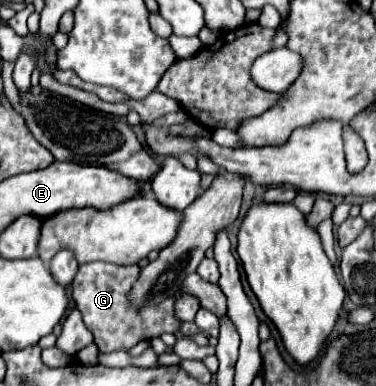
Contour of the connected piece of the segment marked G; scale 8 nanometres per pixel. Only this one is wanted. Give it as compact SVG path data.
M87 263L79 265L79 271L71 283L73 301L83 315L87 329L93 333L99 351L109 353L117 349L129 349L139 341L149 341L153 337L161 337L163 333L179 333L181 321L175 317L175 297L159 303L159 305L143 305L137 309L129 301L129 291L133 283L139 279L139 265L111 265L111 263Z

